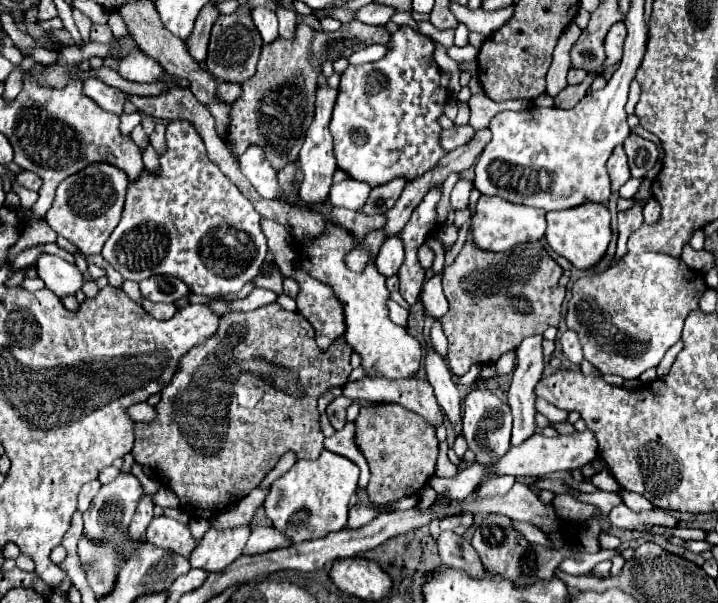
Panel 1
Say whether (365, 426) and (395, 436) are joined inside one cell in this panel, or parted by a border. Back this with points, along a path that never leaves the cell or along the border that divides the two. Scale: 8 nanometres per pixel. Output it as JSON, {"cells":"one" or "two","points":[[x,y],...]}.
{"cells":"one","points":[[365,418]]}

